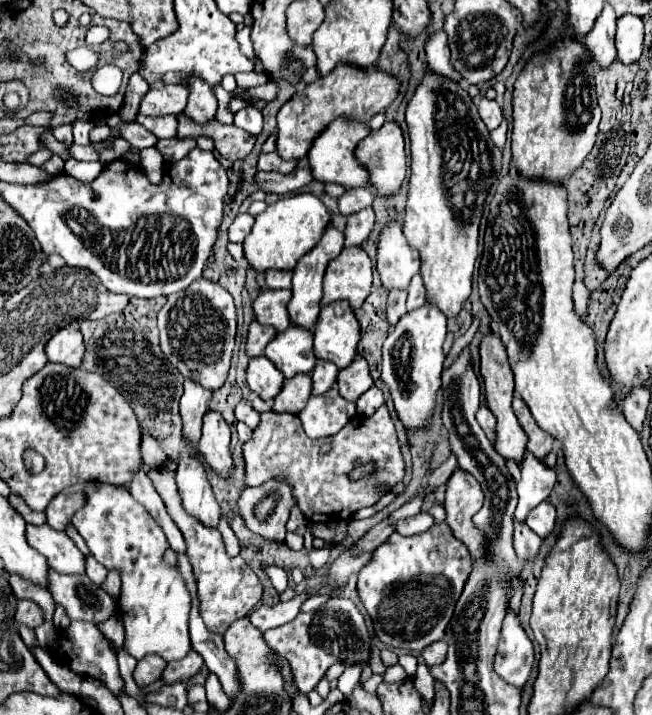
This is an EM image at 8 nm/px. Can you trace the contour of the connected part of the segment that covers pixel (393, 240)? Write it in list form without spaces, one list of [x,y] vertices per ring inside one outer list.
[[[389,220],[379,234],[377,270],[387,290],[407,288],[413,274],[419,272],[421,260],[403,234],[401,220]]]

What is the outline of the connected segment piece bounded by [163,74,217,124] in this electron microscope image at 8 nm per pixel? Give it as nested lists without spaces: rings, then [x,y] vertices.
[[[165,74],[165,82],[183,82],[185,88],[189,90],[189,102],[185,108],[185,114],[193,118],[197,124],[205,124],[215,118],[217,110],[217,98],[215,98],[215,88],[209,86],[207,82],[201,82],[197,74]]]

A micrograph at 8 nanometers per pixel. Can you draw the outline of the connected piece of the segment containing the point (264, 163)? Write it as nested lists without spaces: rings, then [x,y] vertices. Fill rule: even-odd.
[[[277,152],[259,154],[259,166],[257,166],[257,170],[261,170],[261,172],[281,172],[281,174],[289,174],[293,168],[295,168],[295,162],[279,158]]]

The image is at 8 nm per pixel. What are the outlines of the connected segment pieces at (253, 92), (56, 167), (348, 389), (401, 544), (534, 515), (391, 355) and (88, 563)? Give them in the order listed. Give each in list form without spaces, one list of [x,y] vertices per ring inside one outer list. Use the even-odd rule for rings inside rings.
[[[267,82],[267,84],[263,84],[263,86],[251,88],[251,90],[245,92],[241,98],[243,98],[245,102],[249,102],[251,98],[263,98],[263,100],[271,102],[275,96],[277,96],[277,84],[275,84],[275,82]]]
[[[53,154],[41,168],[43,168],[47,174],[61,174],[61,172],[63,172],[63,158],[59,158],[57,154]]]
[[[355,358],[351,366],[339,370],[337,386],[339,386],[339,392],[345,400],[357,402],[357,398],[373,386],[367,360],[365,358]]]
[[[445,522],[415,536],[393,532],[359,570],[357,590],[373,620],[375,636],[389,648],[403,648],[415,654],[431,642],[441,640],[471,566],[467,548],[453,536]]]
[[[541,502],[539,506],[535,506],[529,512],[529,518],[525,520],[525,524],[541,538],[551,534],[553,528],[555,528],[555,508],[553,508],[553,504]]]
[[[423,304],[407,314],[403,314],[397,326],[391,328],[383,344],[383,372],[381,378],[389,386],[395,410],[403,424],[411,430],[427,426],[435,406],[435,394],[441,388],[443,370],[443,342],[447,332],[447,318],[437,306]]]
[[[87,556],[87,558],[85,558],[85,574],[87,574],[93,582],[101,584],[101,582],[105,580],[105,576],[107,576],[107,570],[105,570],[105,566],[101,566],[93,556]]]

